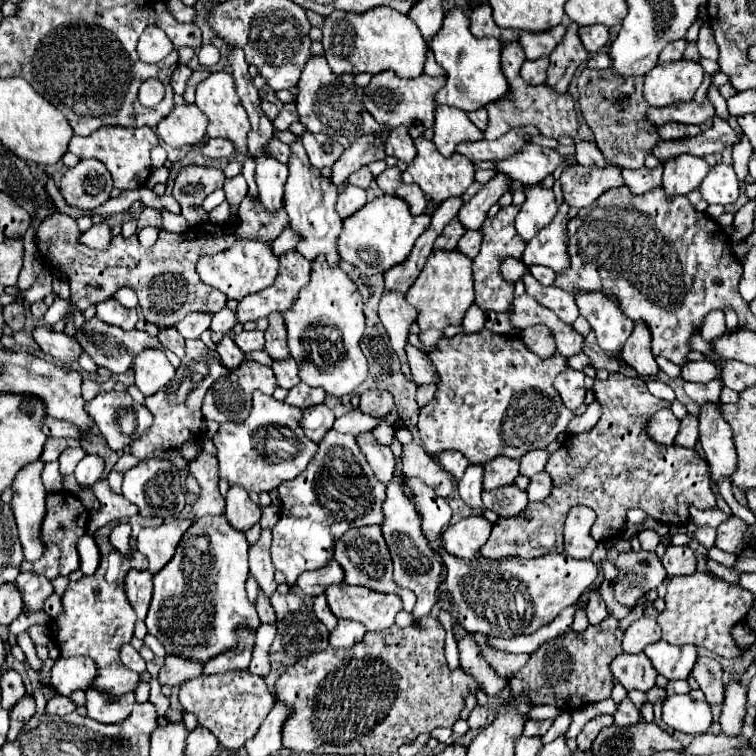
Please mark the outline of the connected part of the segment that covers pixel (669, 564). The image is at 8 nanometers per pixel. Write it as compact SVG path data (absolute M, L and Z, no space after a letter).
M669 544L663 556L663 566L667 570L667 576L679 576L679 574L691 574L695 572L695 554L689 546L673 546Z

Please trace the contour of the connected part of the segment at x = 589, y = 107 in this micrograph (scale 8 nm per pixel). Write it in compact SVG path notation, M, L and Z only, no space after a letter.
M585 68L577 80L579 86L579 106L585 122L595 134L595 142L609 164L619 168L641 168L651 148L661 142L657 128L647 120L649 104L643 96L641 76L615 76L609 68L591 70Z

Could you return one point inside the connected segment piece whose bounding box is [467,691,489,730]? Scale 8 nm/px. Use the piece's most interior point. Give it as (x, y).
(477, 718)

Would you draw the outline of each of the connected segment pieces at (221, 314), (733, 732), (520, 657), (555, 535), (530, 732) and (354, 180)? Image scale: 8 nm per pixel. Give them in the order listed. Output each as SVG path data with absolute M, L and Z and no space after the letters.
M223 308L223 310L219 310L217 314L213 314L213 322L211 322L211 330L213 332L227 332L227 330L231 330L233 326L237 324L237 320L235 320L235 310L231 310L231 308Z
M733 682L725 690L725 700L719 716L719 724L727 736L737 736L741 732L743 716L745 716L745 688L739 682Z
M481 632L473 634L473 638L481 650L481 656L487 660L487 664L495 668L497 676L503 676L505 680L515 676L515 672L519 672L519 668L523 668L525 662L529 660L527 654L511 654L511 652L499 652L497 648L491 648L487 644L487 636Z
M619 372L609 374L607 380L595 380L595 398L603 406L603 414L599 422L583 432L583 434L573 434L569 436L563 446L551 454L547 462L547 472L553 478L553 492L549 498L543 502L533 502L527 504L523 512L517 516L509 518L499 518L493 524L493 532L487 540L487 544L481 548L481 556L487 558L505 558L505 556L523 556L523 558L535 558L543 554L563 554L563 526L569 510L573 506L589 506L595 514L597 520L591 528L591 536L597 542L609 540L617 536L623 530L625 524L625 514L629 508L639 508L645 514L653 516L661 524L685 524L689 520L689 506L695 508L715 508L715 494L709 488L709 468L707 462L693 450L693 448L683 448L683 446L663 446L655 444L647 436L647 420L663 408L671 408L671 402L655 398L645 382L641 378L627 378Z
M527 720L527 726L523 730L525 736L543 736L551 728L553 720Z
M367 166L359 168L359 172L353 172L353 174L349 176L349 184L355 184L355 186L359 186L359 188L367 188L371 180L373 180L373 176L371 176L371 172L369 172Z

